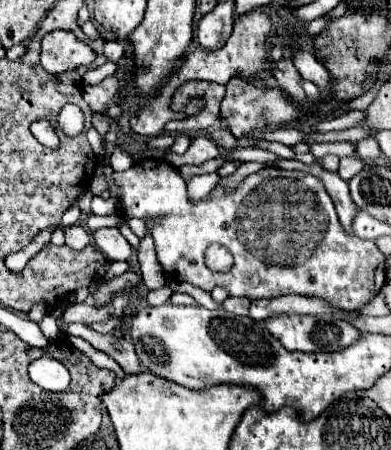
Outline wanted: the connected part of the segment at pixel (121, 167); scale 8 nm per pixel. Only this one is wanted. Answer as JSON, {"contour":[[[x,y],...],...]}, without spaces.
{"contour":[[[116,147],[116,149],[112,151],[112,155],[110,155],[110,165],[112,165],[114,171],[126,171],[128,167],[134,165],[134,159],[130,157],[128,151]]]}

